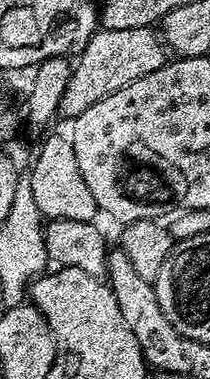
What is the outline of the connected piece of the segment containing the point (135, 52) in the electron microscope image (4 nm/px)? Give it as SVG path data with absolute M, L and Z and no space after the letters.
M99 27L83 44L82 49L78 50L76 57L79 58L74 58L71 78L65 87L61 106L62 116L67 116L67 119L79 117L81 111L93 107L93 103L105 99L105 95L113 95L113 91L121 91L121 87L166 65L169 60L169 49L164 38L151 27Z

